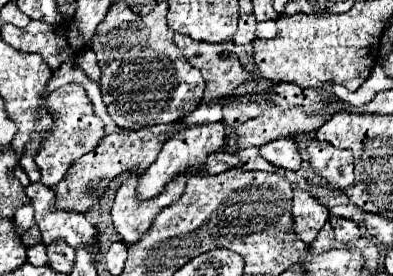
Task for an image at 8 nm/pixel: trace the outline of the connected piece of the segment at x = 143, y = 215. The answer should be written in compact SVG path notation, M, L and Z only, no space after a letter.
M130 172L130 176L128 176L128 178L124 180L124 184L118 188L116 200L114 200L114 206L112 206L112 222L114 222L114 228L118 230L118 234L122 236L122 240L124 240L126 244L136 244L136 242L150 230L154 218L156 218L164 208L168 208L170 204L174 204L176 200L180 200L180 196L184 194L186 180L188 180L188 176L178 174L178 176L174 176L174 180L170 180L170 182L164 186L164 190L162 190L158 196L148 198L148 200L142 200L142 198L138 198L138 194L136 194L136 186L138 186L140 178L142 178L142 174Z

